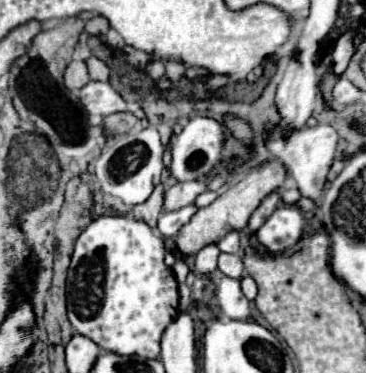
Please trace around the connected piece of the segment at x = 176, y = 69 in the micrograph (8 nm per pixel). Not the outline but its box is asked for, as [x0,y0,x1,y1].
[163,60,185,80]

